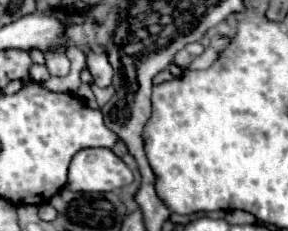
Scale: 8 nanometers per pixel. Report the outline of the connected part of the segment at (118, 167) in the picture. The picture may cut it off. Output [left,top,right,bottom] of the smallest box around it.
[68,147,130,193]

